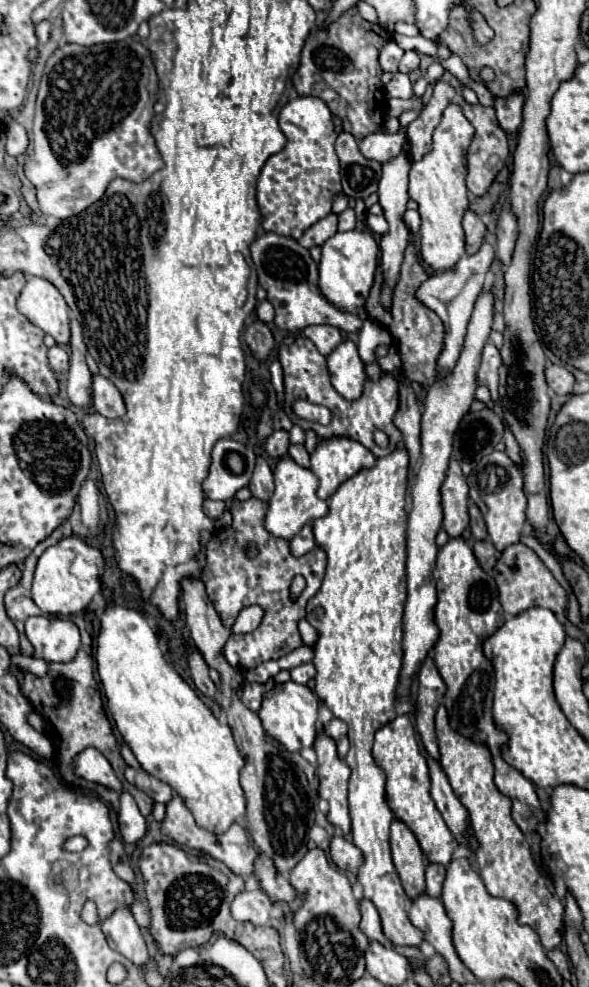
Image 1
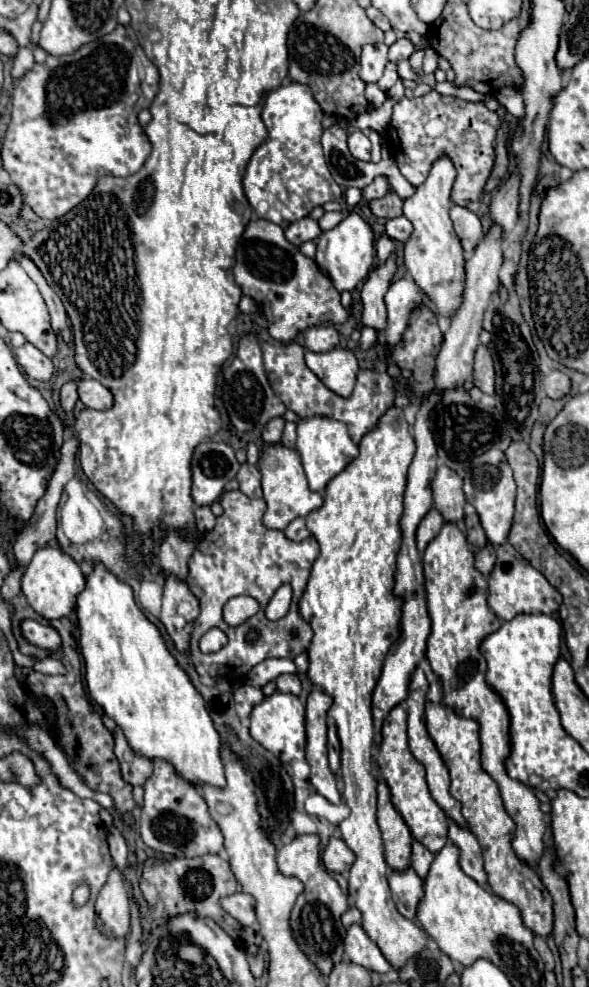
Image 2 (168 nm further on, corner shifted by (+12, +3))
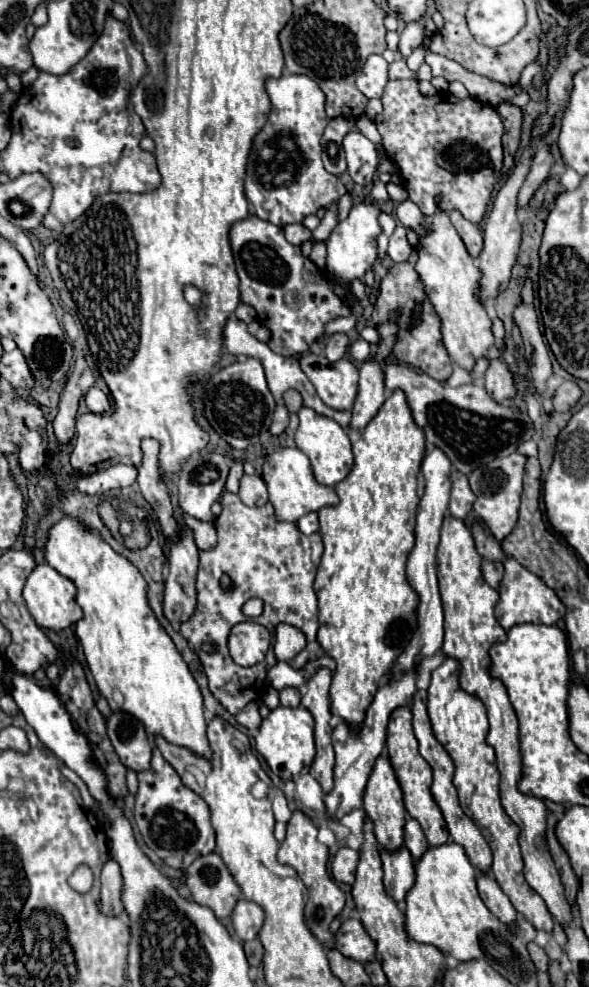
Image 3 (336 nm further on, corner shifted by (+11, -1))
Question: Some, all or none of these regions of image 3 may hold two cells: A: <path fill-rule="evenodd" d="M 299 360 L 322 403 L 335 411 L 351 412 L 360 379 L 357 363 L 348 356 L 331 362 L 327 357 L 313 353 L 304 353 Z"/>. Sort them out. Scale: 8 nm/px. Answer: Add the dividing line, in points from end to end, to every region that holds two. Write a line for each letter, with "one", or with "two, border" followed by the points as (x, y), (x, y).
A: one

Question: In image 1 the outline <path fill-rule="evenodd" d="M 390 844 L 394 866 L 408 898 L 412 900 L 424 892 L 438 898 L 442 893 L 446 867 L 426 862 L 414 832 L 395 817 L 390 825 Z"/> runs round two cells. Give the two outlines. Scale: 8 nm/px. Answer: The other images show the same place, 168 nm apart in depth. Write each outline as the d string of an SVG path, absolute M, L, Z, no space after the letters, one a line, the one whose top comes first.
M394 817L390 825L390 844L394 866L410 900L426 891L426 859L418 839L409 826Z
M426 862L425 884L426 894L432 898L438 898L442 893L446 867L443 864Z

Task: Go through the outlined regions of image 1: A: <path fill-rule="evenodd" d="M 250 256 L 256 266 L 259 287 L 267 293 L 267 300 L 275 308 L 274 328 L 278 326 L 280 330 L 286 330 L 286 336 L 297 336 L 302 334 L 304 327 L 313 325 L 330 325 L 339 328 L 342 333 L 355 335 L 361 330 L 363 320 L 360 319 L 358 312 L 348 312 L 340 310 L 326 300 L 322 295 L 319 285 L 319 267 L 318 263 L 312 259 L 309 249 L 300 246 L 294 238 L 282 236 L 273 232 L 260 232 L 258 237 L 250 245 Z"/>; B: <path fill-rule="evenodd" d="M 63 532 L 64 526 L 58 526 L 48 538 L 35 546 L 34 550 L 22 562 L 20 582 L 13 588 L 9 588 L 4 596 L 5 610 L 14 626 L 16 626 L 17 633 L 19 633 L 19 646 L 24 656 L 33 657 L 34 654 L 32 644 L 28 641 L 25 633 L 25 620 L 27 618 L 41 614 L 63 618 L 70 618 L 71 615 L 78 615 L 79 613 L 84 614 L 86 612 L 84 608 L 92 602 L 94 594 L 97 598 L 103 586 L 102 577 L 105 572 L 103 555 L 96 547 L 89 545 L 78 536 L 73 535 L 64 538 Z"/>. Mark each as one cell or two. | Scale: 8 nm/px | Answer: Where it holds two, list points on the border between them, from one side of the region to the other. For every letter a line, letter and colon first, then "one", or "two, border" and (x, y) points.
A: one
B: two, border (62, 538), (51, 545), (39, 557), (34, 568), (30, 587), (31, 599), (42, 613)

